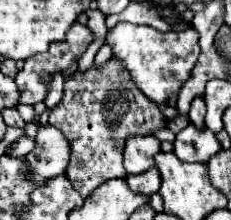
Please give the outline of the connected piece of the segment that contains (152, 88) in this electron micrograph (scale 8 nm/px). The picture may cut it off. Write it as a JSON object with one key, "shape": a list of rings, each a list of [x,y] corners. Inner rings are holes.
{"shape":[[[119,22],[109,30],[105,44],[113,48],[113,58],[131,74],[135,86],[153,102],[165,106],[177,106],[177,94],[191,76],[193,66],[199,58],[199,32],[185,28],[181,32],[157,32],[149,26],[131,22]]]}

